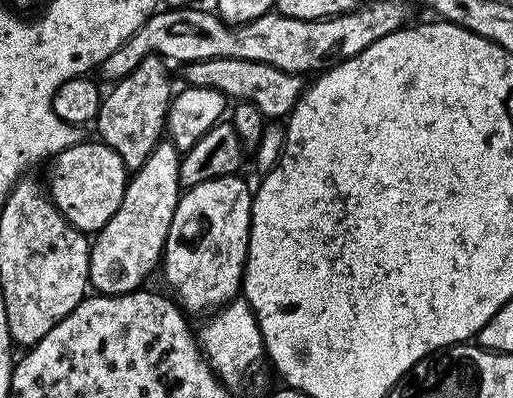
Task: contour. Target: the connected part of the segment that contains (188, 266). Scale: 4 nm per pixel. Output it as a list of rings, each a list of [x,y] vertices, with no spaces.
[[[236,174],[201,182],[197,186],[186,189],[177,202],[177,210],[173,214],[173,222],[169,226],[167,241],[163,247],[161,273],[163,272],[168,286],[172,288],[170,291],[174,299],[188,313],[214,313],[240,295],[243,286],[243,271],[247,265],[253,195],[252,185],[247,185],[241,177],[242,175]]]

